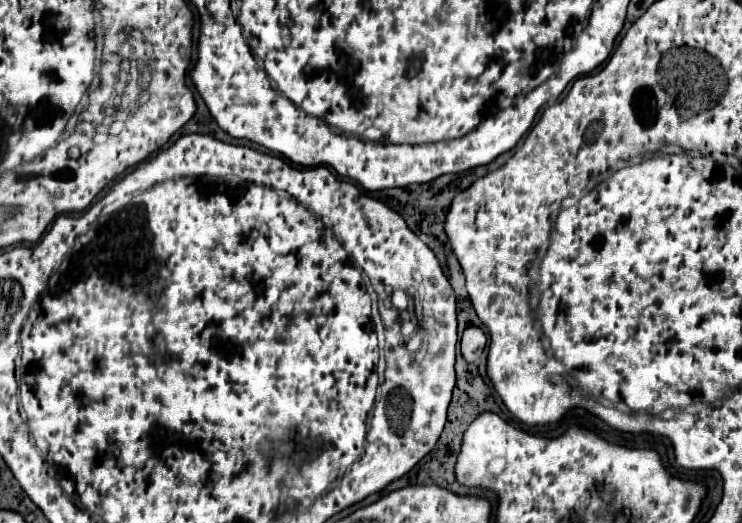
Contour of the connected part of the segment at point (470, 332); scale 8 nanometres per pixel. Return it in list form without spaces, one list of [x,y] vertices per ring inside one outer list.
[[[468,326],[462,334],[462,340],[460,340],[460,350],[462,350],[464,360],[466,362],[476,362],[482,356],[484,346],[486,346],[484,330],[478,328],[478,326]]]

